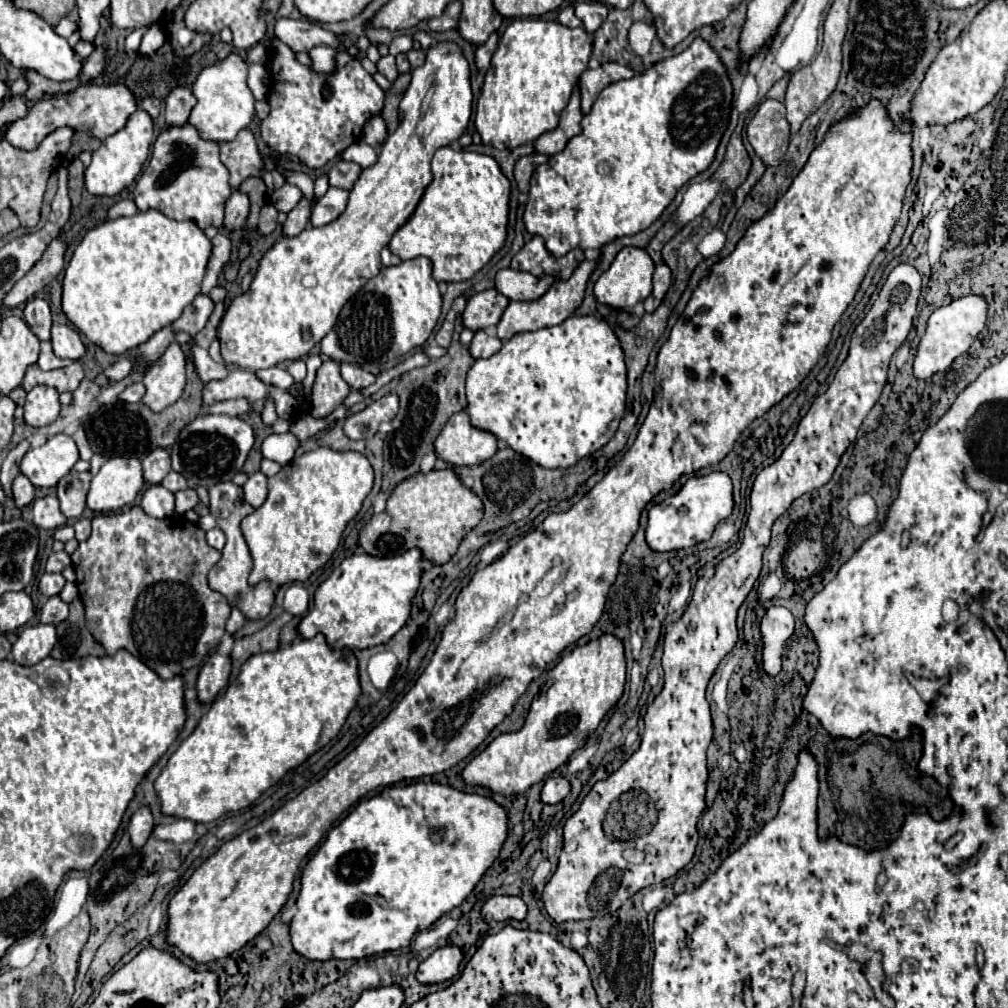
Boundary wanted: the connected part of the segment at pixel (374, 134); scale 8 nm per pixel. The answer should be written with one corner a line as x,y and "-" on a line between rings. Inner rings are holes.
372,117
372,121
368,121
368,125
364,129
364,141
376,149
384,143
386,133
388,133
386,121
382,117

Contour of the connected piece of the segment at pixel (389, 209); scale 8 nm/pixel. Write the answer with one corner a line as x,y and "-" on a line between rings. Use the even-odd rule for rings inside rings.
436,43
426,53
426,63
412,71
412,83
400,103
398,129
386,139
378,153
378,161
366,167
350,191
346,211
324,227
308,227
296,237
280,237
260,259
258,271
246,293
234,297
226,309
218,327
220,351
226,363
234,363
240,369
258,371
274,367
280,361
294,361
308,355
308,351
320,343
320,339
332,329
344,303
376,277
382,269
380,251
390,243
392,235
412,217
426,187
432,183
430,161
436,149
460,139
466,131
472,115
473,94
470,89
470,69
456,43
-
312,275
316,283
304,287
302,279

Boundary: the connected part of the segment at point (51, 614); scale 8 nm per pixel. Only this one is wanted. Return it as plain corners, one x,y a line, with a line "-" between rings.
56,595
56,597
50,597
50,599
46,601
46,605
42,607
42,617
40,617
40,621
42,621
42,623
50,623
50,625
58,625
58,623
62,623
66,617
68,617
68,605

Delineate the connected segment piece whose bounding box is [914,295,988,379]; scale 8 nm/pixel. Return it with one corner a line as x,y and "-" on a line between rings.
966,295
966,297
954,299
946,307
936,309
928,319
926,333
916,349
914,375
918,379
928,379
938,371
948,369
956,357
964,355
974,343
974,339
978,337
978,333
986,327
986,311
988,311
988,303
984,295

